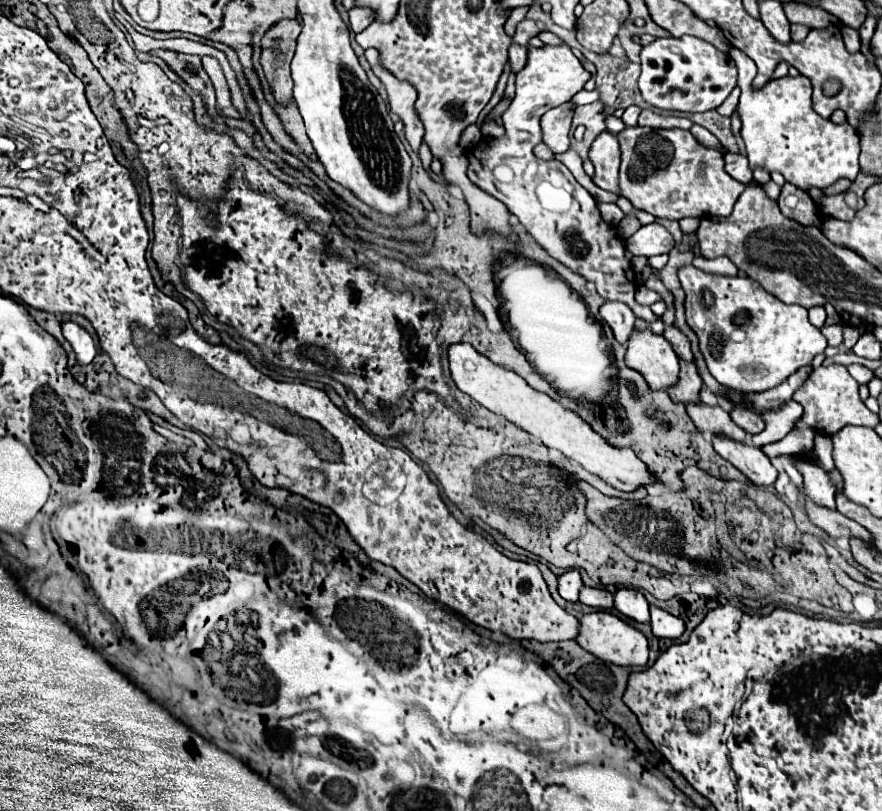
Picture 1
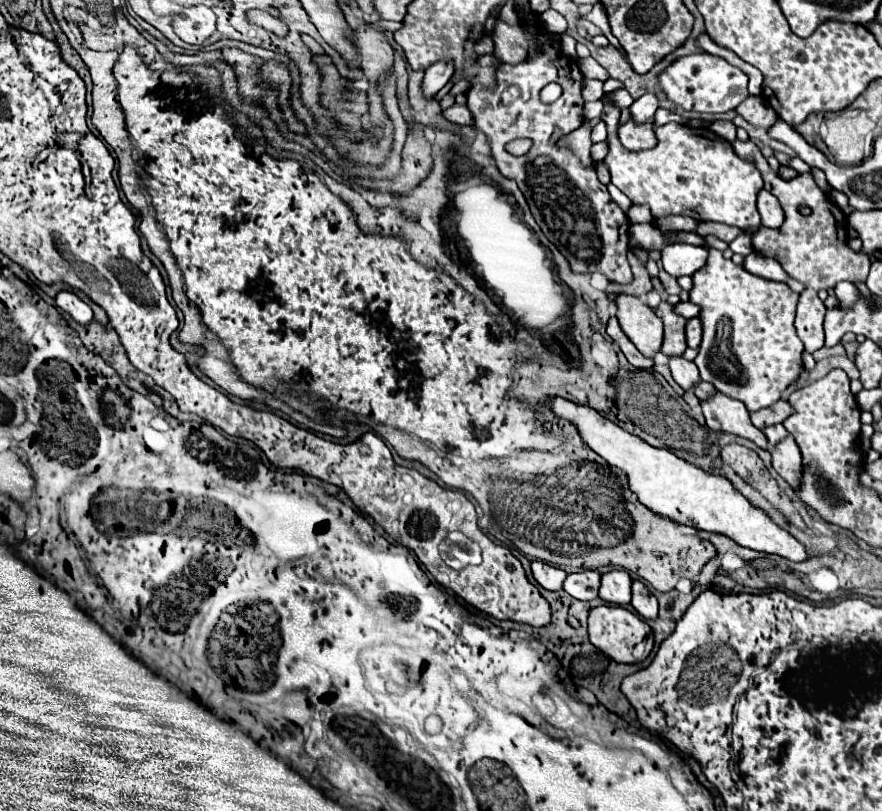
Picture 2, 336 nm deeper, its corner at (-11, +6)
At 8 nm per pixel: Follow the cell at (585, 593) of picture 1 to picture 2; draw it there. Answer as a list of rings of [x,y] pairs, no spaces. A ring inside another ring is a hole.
[[[578,571],[570,573],[562,585],[562,589],[578,599],[578,601],[592,601],[598,597],[600,589],[600,573],[598,571]]]

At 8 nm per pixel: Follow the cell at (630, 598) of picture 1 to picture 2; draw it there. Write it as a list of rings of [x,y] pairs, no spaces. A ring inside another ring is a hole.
[[[614,569],[614,571],[602,573],[598,597],[606,603],[628,605],[630,603],[630,583],[632,583],[632,579],[624,569]]]

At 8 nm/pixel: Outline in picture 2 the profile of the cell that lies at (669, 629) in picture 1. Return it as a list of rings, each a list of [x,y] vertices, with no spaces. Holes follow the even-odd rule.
[[[634,579],[632,581],[632,601],[630,605],[644,617],[644,619],[656,619],[658,617],[658,601],[656,597],[648,591],[648,587]]]

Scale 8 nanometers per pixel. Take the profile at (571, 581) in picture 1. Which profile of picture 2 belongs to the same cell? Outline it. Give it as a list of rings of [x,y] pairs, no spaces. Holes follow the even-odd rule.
[[[530,561],[530,571],[536,583],[548,591],[560,591],[562,581],[566,579],[566,571],[542,561]]]

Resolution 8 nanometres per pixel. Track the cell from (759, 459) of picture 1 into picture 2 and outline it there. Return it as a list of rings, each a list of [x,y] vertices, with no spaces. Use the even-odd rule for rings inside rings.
[[[716,393],[714,397],[700,401],[700,405],[702,405],[702,413],[706,417],[706,425],[710,429],[728,431],[738,437],[746,437],[746,439],[754,441],[758,447],[768,449],[766,435],[752,425],[748,409],[742,401]]]

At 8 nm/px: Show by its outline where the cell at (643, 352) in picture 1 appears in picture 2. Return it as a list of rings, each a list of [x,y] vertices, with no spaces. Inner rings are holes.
[[[620,293],[614,303],[618,309],[616,319],[626,337],[636,345],[640,353],[654,357],[662,345],[662,321],[640,297]]]

